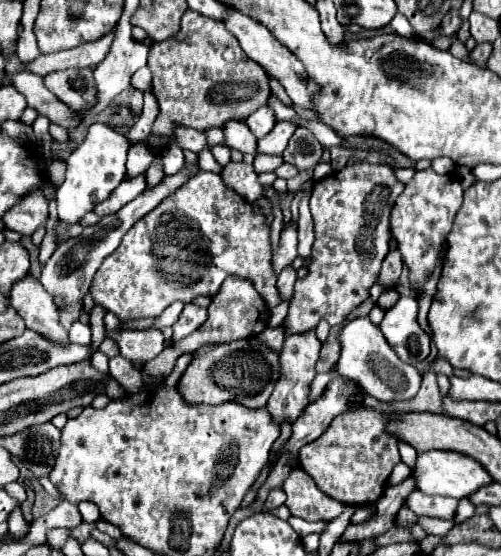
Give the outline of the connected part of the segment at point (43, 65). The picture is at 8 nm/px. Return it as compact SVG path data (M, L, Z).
M116 29L108 31L102 39L96 39L92 43L82 43L70 51L40 55L34 63L26 65L26 69L44 77L50 71L68 69L68 67L96 67L106 57L106 51L110 51L110 43L114 41L114 35Z

